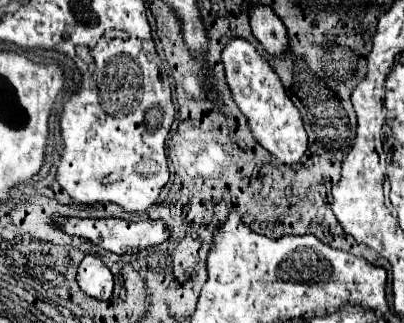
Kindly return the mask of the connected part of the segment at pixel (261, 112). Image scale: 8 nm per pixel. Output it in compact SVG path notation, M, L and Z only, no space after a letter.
M235 38L226 44L222 51L222 63L226 69L228 85L232 89L232 97L240 111L248 117L254 139L282 163L300 161L308 149L308 135L298 109L286 95L269 63L243 38Z

